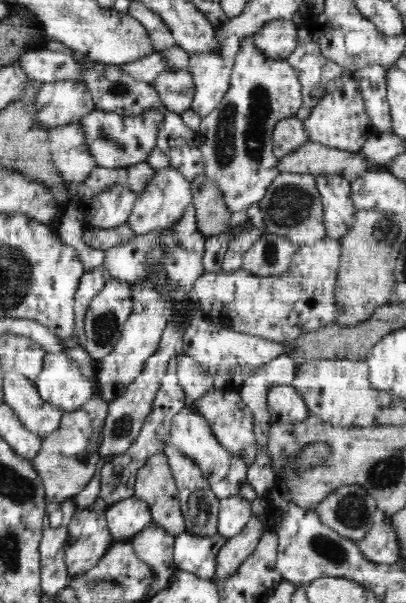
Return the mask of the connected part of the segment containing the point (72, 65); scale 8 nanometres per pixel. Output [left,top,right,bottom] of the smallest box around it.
[17,47,82,83]

